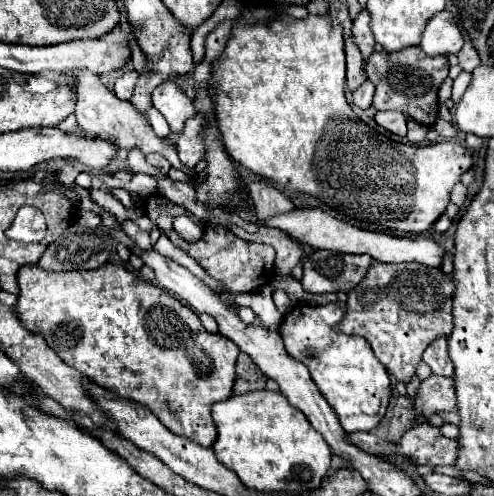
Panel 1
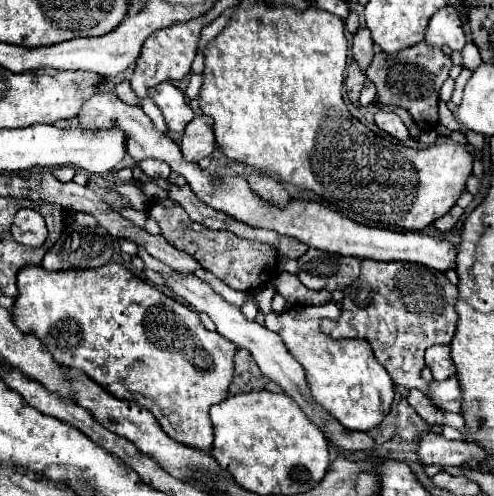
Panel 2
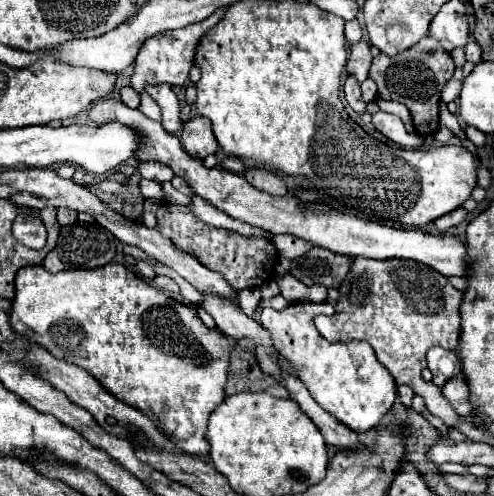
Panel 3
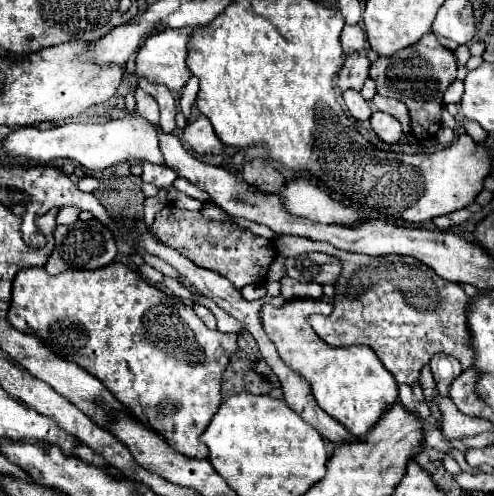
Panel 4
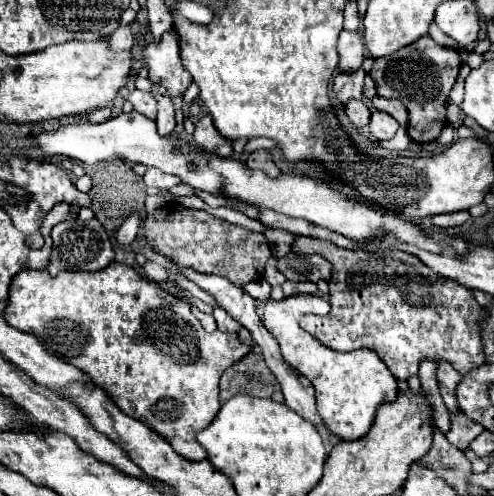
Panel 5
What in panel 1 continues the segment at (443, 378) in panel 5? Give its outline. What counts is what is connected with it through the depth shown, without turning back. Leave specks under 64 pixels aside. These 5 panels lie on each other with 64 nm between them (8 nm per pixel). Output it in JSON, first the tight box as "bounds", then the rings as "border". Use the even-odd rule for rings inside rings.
{"bounds":[424,338,454,376],"border":[[[446,338],[434,340],[432,346],[426,348],[426,352],[424,352],[424,362],[432,368],[432,374],[436,374],[436,376],[452,376],[452,374],[454,374],[452,360],[450,360],[450,356],[448,356]]]}

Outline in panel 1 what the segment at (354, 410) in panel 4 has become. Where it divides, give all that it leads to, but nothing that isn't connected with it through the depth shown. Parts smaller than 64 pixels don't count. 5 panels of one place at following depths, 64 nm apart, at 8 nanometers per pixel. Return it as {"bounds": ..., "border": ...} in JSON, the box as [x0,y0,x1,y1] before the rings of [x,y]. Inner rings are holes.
{"bounds":[278,304,392,432],"border":[[[338,304],[326,306],[294,306],[278,324],[278,332],[284,340],[288,354],[310,370],[320,394],[336,412],[346,432],[372,430],[384,416],[388,400],[392,396],[390,376],[386,368],[376,360],[370,344],[360,336],[336,334],[332,326],[342,320],[342,308]]]}

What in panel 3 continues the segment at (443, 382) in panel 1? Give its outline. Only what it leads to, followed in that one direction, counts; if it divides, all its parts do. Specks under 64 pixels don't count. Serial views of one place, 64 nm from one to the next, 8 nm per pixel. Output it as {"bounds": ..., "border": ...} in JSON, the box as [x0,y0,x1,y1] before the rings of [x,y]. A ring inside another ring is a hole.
{"bounds":[442,374,472,416],"border":[[[458,374],[456,378],[448,380],[446,386],[442,388],[442,394],[448,398],[448,402],[456,408],[460,416],[472,416],[472,402],[470,402],[470,390],[466,384],[466,376]]]}

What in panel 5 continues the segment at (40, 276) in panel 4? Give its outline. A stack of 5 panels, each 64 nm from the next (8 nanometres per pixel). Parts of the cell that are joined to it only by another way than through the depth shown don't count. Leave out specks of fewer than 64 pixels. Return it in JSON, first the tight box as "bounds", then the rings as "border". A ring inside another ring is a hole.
{"bounds":[2,262,252,460],"border":[[[112,262],[112,264],[106,266],[104,270],[92,272],[92,274],[90,274],[90,272],[60,272],[58,276],[50,276],[46,270],[22,270],[22,272],[18,272],[18,274],[12,278],[12,282],[10,282],[10,296],[8,296],[6,310],[2,312],[2,316],[4,316],[4,320],[6,320],[12,328],[18,328],[18,330],[22,330],[22,332],[34,334],[34,336],[44,344],[44,348],[46,348],[52,356],[56,356],[56,358],[60,358],[60,360],[64,360],[64,362],[68,362],[68,364],[80,368],[82,372],[86,372],[86,374],[92,378],[92,382],[94,382],[96,386],[100,386],[124,414],[128,414],[128,416],[132,416],[132,418],[136,418],[136,420],[148,424],[152,430],[158,430],[158,432],[170,442],[170,446],[172,446],[182,458],[186,458],[186,460],[204,460],[204,458],[206,458],[204,448],[196,442],[196,432],[198,432],[198,430],[204,430],[204,428],[214,420],[214,416],[216,416],[218,410],[220,410],[218,380],[220,380],[220,376],[222,376],[222,372],[224,372],[226,368],[230,368],[232,364],[236,364],[238,360],[242,360],[242,358],[252,350],[250,346],[242,344],[236,334],[228,334],[228,332],[220,332],[220,330],[208,334],[208,332],[202,328],[202,324],[198,322],[198,318],[192,316],[190,304],[188,304],[186,300],[172,296],[170,292],[166,292],[162,286],[158,286],[158,284],[154,284],[154,282],[142,280],[140,274],[138,274],[134,268],[130,268],[130,266],[126,266],[126,264],[118,264],[118,262]]]}

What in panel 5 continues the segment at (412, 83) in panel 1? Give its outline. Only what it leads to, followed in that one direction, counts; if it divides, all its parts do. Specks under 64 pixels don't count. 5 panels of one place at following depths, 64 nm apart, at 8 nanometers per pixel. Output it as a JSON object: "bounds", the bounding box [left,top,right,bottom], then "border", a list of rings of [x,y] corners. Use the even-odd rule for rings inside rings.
{"bounds":[370,34,462,142],"border":[[[428,34],[420,36],[416,42],[400,48],[390,56],[374,60],[370,76],[376,82],[378,96],[402,100],[408,110],[408,136],[414,142],[434,142],[440,130],[446,126],[446,106],[448,94],[458,78],[462,60],[458,50],[436,44]]]}

